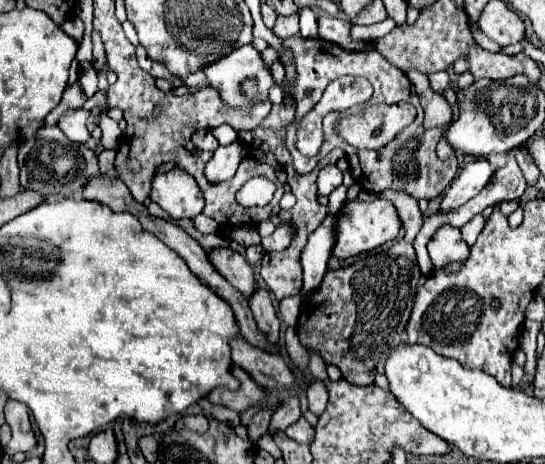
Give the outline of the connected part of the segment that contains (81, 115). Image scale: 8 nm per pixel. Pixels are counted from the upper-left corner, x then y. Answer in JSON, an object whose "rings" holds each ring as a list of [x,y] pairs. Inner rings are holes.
{"rings":[[[85,108],[73,110],[73,112],[67,112],[65,116],[61,116],[59,128],[69,136],[69,140],[83,144],[83,142],[87,142],[91,138],[89,118],[91,118],[89,110],[85,110]]]}

